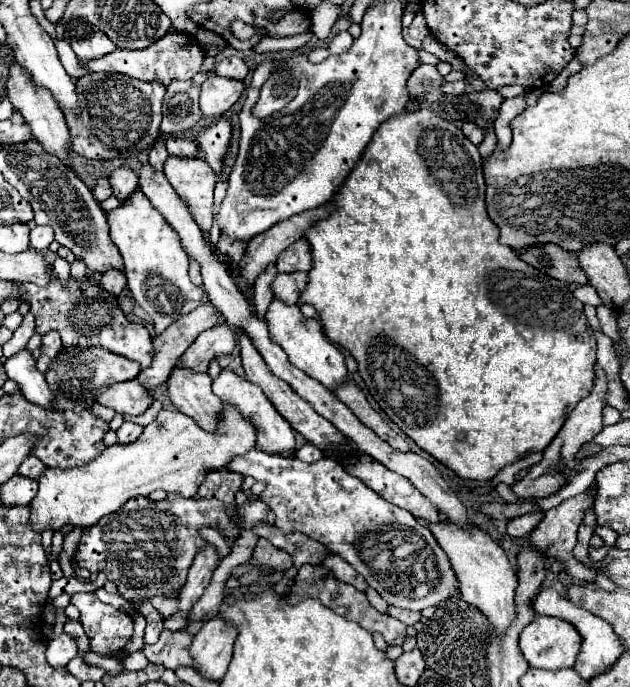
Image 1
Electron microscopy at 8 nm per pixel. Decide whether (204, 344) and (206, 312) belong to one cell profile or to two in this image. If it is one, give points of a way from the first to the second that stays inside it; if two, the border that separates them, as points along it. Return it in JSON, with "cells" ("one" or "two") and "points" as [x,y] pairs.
{"cells":"two","points":[[179,365],[181,355],[191,346],[191,343],[203,331],[215,327],[219,323]]}

